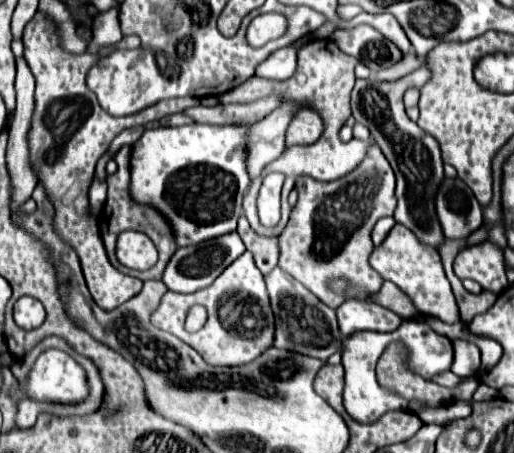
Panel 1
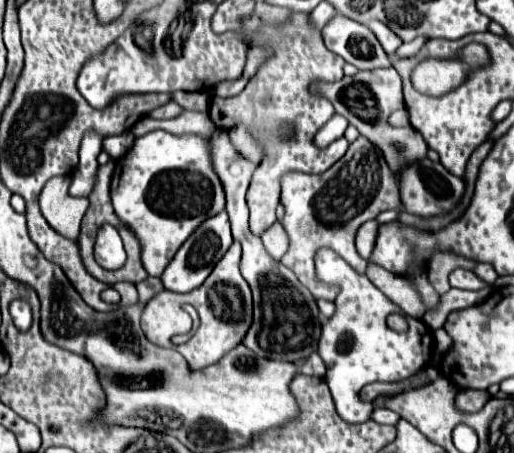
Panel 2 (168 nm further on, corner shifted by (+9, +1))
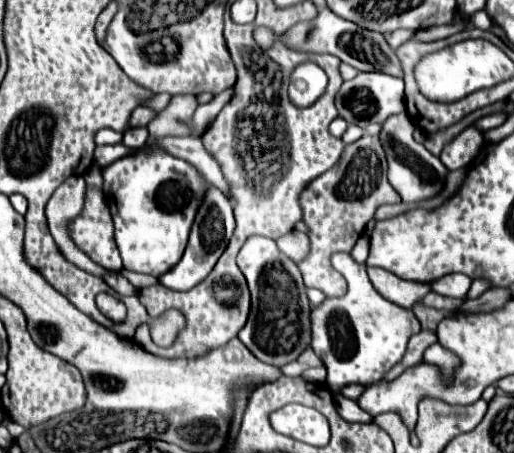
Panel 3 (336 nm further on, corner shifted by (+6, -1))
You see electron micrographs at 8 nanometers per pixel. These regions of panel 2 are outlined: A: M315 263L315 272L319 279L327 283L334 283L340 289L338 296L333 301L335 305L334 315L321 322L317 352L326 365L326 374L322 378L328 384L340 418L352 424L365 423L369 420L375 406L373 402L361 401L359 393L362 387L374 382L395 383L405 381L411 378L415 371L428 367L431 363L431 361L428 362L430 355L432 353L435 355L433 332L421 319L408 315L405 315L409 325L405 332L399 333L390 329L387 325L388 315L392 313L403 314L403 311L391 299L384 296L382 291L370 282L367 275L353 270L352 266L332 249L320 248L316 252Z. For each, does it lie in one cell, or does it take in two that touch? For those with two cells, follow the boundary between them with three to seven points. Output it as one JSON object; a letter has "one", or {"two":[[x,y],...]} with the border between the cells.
{"A":"one"}

